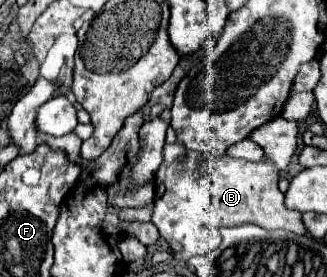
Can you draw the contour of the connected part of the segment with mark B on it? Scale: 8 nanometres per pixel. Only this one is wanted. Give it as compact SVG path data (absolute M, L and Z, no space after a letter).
M165 144L163 164L155 174L155 208L151 222L159 228L161 238L181 244L179 260L207 254L221 246L221 226L239 226L253 222L261 228L283 228L305 234L303 214L285 206L285 194L279 192L279 170L273 162L247 162L231 156L211 158L183 148L183 144Z

